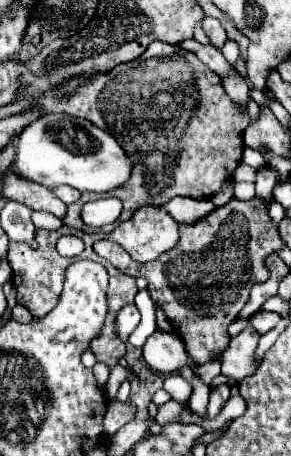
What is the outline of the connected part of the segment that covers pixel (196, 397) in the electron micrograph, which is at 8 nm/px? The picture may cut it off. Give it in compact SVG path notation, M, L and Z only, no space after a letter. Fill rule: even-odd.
M194 376L194 392L192 392L192 398L190 398L190 410L196 412L200 418L206 418L206 406L208 406L208 394L210 394L210 388L198 378Z

